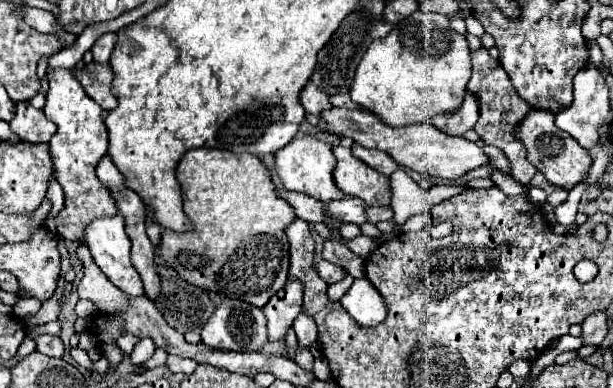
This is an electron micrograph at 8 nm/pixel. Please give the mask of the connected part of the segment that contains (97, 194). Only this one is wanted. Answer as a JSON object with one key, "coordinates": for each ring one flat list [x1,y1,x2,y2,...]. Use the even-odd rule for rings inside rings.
{"coordinates":[[52,70,48,76,48,96,44,114,52,120,58,130,50,140,50,156,54,164,54,176,64,190,66,206,56,218,56,232,64,240,84,244,84,228,96,218,114,216,118,212,108,188,98,182,96,164,102,160,108,148,108,132,102,120,102,108,84,92,70,70]]}

